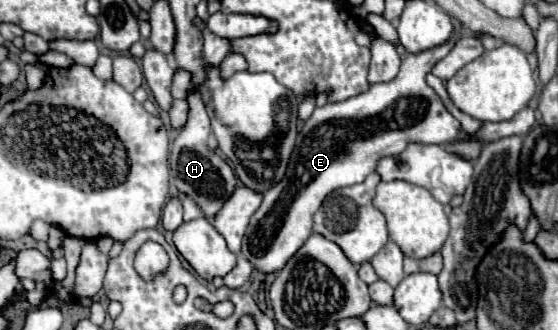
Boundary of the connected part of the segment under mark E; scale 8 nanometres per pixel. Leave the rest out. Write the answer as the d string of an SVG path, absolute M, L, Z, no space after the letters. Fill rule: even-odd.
M453 34L435 48L407 54L399 74L391 82L373 84L367 92L349 100L327 102L325 106L315 108L297 134L297 144L283 180L263 194L261 208L251 216L245 234L247 250L241 250L241 254L257 270L263 274L281 270L311 236L313 214L325 196L337 188L363 182L365 176L375 170L377 160L403 152L409 142L445 144L459 136L461 122L425 82L425 74L437 60L451 52L457 38L459 34Z

